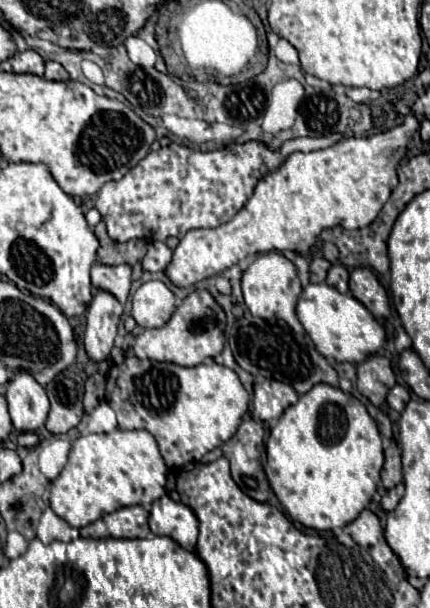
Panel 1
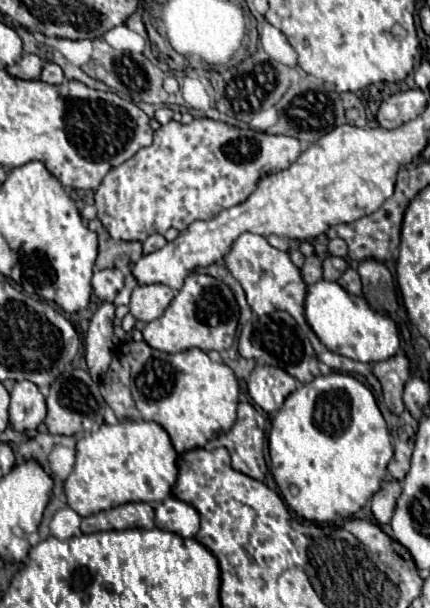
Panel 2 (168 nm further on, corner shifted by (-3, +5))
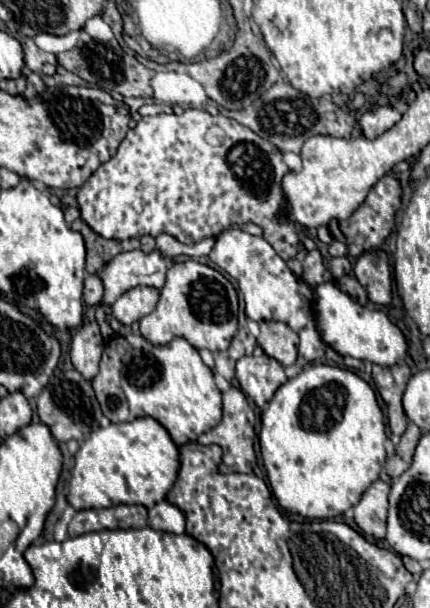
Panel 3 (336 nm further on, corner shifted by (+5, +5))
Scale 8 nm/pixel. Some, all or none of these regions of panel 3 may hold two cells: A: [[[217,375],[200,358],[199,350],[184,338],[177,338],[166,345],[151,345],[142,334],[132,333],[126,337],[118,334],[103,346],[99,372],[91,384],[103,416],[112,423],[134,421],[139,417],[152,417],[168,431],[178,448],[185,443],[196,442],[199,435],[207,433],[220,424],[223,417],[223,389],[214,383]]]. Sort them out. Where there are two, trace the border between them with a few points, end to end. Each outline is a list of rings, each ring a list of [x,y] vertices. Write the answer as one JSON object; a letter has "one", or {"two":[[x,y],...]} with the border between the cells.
{"A":"one"}

